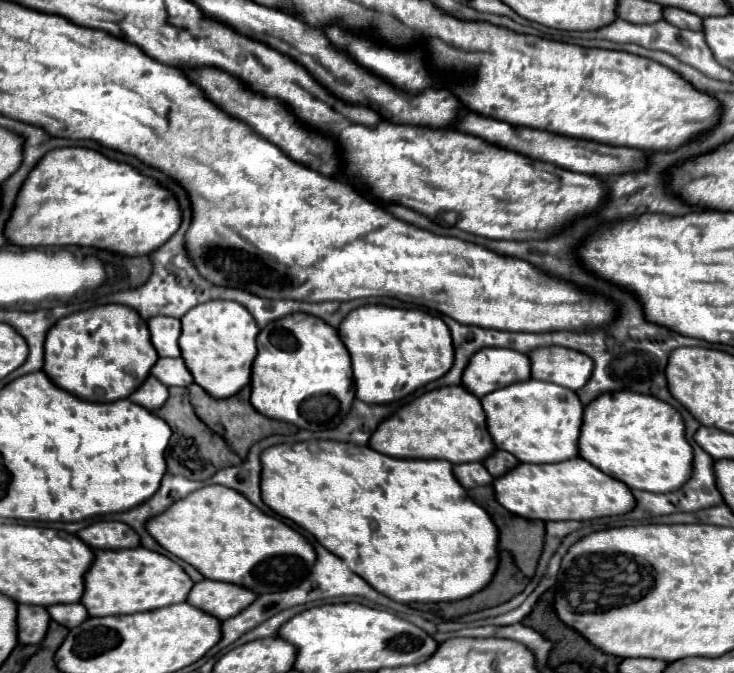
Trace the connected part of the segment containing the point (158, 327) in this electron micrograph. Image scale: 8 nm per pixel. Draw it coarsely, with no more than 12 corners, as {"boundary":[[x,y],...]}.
{"boundary":[[148,320],[158,356],[180,356],[180,320]]}

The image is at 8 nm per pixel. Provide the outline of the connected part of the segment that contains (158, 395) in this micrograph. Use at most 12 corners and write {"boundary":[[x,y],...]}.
{"boundary":[[158,378],[148,380],[130,396],[148,410],[168,400],[168,386]]}

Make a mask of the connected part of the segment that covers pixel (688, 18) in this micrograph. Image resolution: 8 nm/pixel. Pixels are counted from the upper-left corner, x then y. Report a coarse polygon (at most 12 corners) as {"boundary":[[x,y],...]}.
{"boundary":[[664,8],[674,26],[704,30],[702,18],[686,10]]}

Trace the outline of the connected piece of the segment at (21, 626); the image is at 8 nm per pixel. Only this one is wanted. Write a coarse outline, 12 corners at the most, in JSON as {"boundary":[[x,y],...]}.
{"boundary":[[18,606],[18,638],[40,644],[50,614],[44,606]]}

